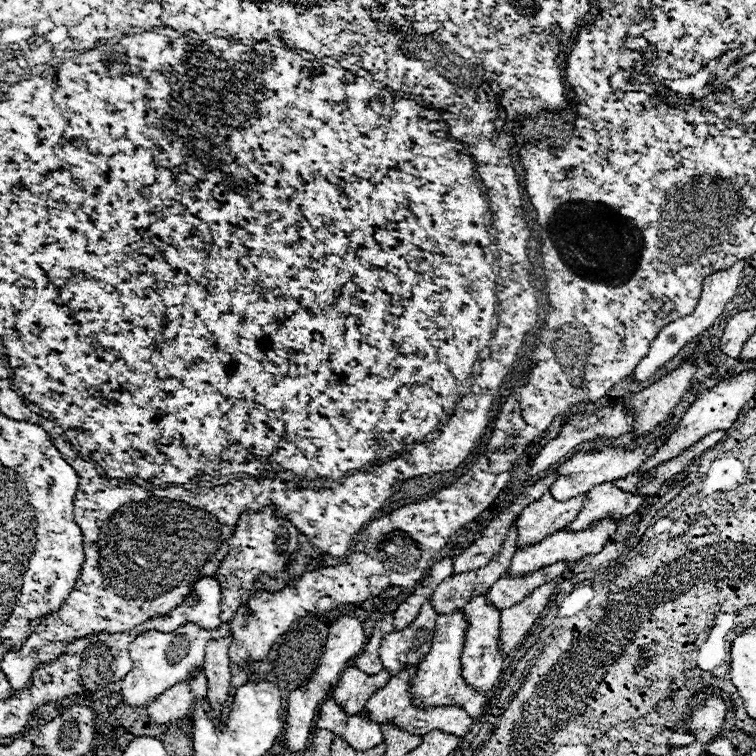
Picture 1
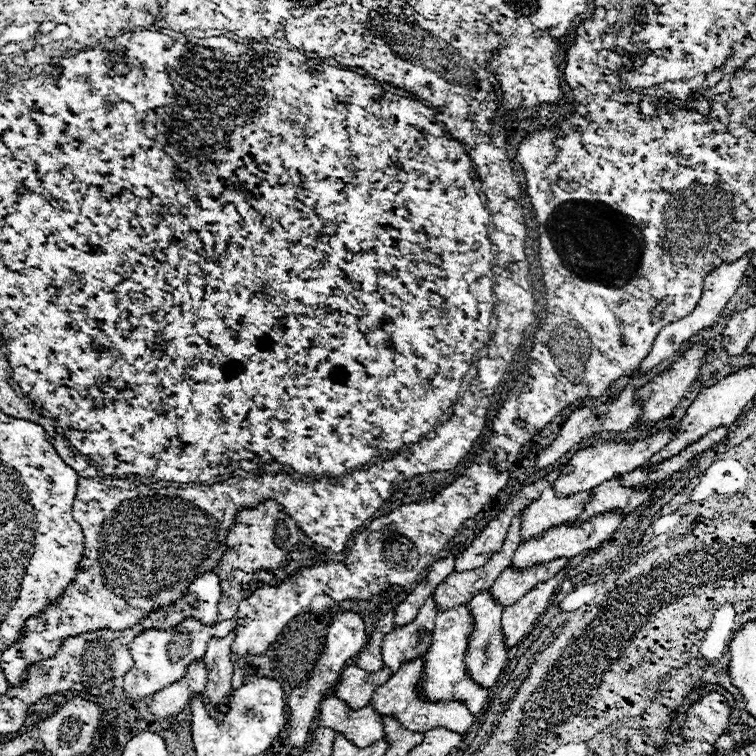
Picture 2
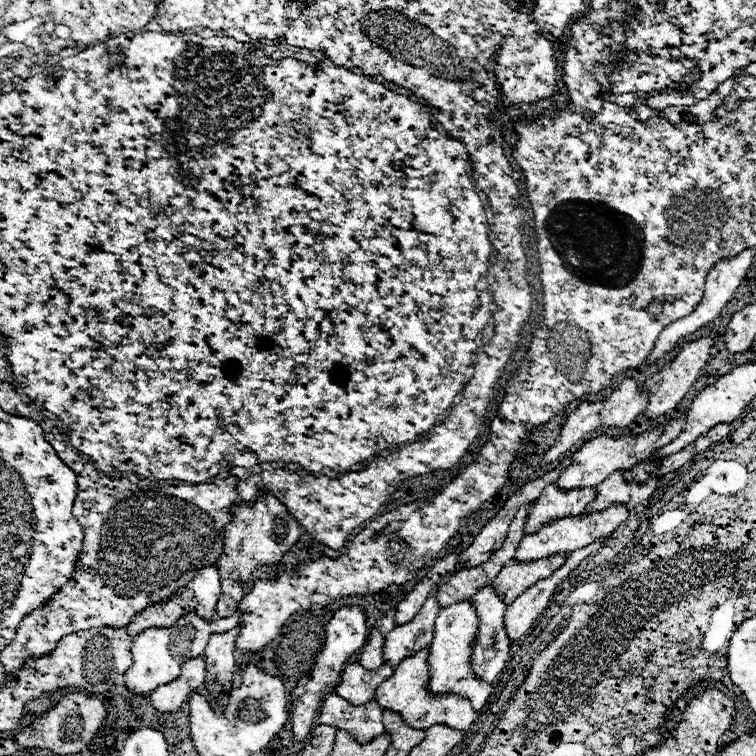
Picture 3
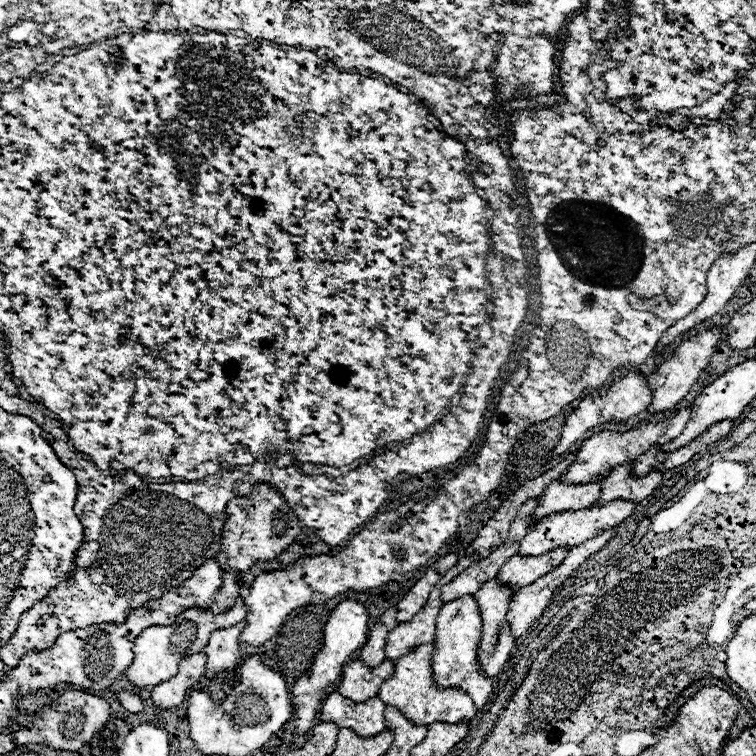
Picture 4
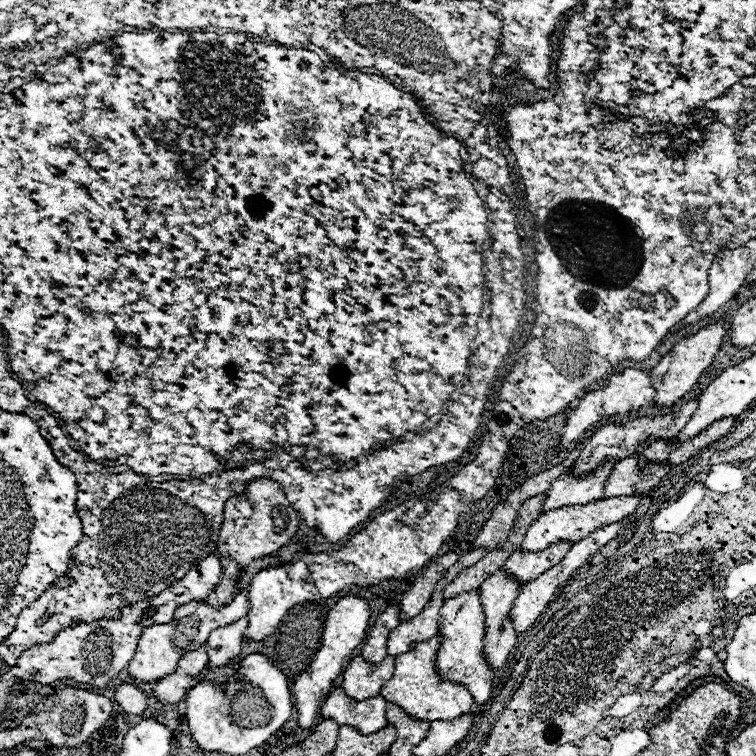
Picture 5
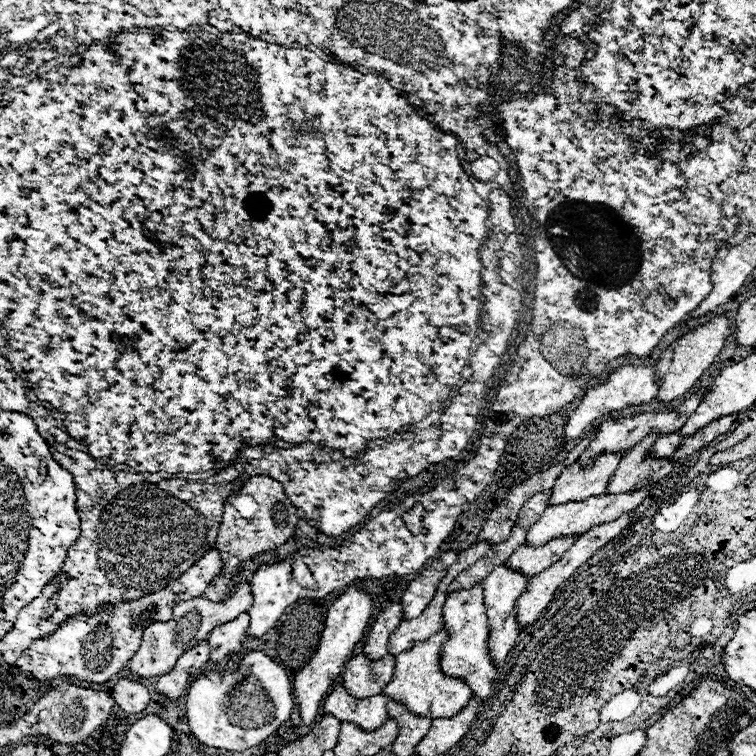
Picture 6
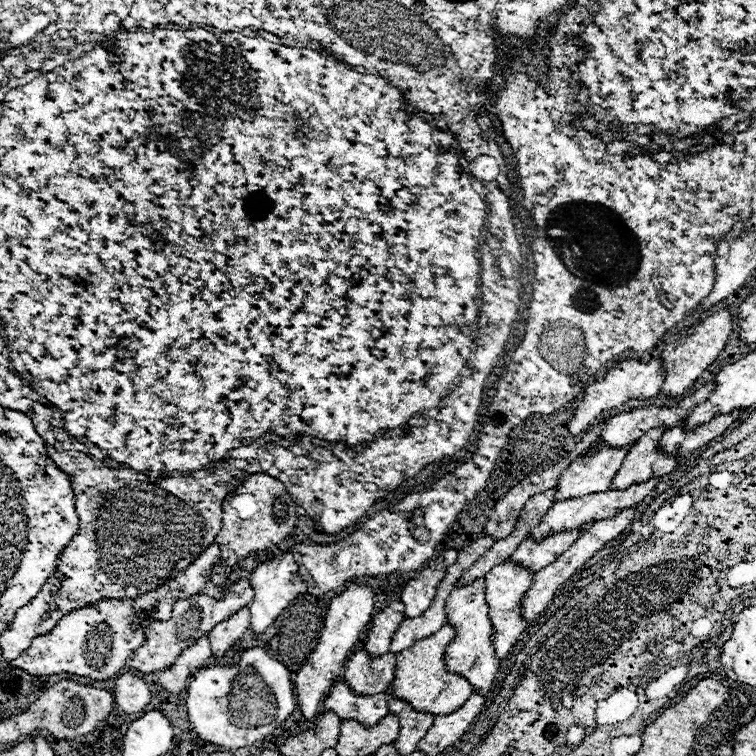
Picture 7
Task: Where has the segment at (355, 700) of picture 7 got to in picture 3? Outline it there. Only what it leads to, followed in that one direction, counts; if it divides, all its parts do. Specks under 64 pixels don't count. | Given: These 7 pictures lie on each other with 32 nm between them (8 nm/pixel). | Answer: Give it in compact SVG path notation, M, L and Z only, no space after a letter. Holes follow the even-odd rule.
M330 694L320 706L320 724L336 726L338 730L348 730L358 742L368 742L384 732L382 708L376 700L364 706L352 706L338 694Z

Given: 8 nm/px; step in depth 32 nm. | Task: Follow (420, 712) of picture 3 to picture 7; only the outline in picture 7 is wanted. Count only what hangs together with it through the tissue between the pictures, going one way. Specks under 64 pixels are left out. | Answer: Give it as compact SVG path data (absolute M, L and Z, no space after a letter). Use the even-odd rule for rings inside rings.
M446 622L442 630L434 632L434 636L428 636L426 640L418 640L414 642L414 646L406 648L406 652L400 652L396 658L396 676L394 682L390 684L394 694L410 702L412 708L432 712L434 716L450 714L456 708L460 708L470 698L472 684L464 676L446 670L444 656L446 656L446 648L454 638L456 638L456 628L450 626L450 622Z

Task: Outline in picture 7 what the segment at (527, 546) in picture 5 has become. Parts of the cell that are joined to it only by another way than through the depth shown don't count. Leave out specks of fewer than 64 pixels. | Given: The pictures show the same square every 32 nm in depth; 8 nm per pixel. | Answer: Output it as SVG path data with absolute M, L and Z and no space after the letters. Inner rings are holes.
M654 478L654 480L646 480L642 484L632 484L630 488L626 490L606 490L606 492L592 492L590 496L582 496L580 500L562 500L562 502L556 502L554 508L550 508L544 516L542 516L542 522L538 526L534 526L530 530L530 534L540 540L542 536L550 534L550 532L560 532L560 530L566 530L566 528L580 528L580 526L586 526L586 524L594 524L598 520L604 520L604 518L610 518L614 516L616 512L620 512L622 508L626 506L632 506L632 504L640 504L648 492L652 492L656 488L656 484L660 482L662 478Z

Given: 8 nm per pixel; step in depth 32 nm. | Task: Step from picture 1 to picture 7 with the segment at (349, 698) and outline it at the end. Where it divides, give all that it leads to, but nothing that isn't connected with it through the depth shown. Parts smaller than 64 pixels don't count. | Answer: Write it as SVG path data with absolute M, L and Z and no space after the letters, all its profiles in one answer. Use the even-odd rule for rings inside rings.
M358 648L346 662L344 680L358 694L378 694L386 692L392 684L396 670L396 654L388 652L386 656L370 656L366 648Z

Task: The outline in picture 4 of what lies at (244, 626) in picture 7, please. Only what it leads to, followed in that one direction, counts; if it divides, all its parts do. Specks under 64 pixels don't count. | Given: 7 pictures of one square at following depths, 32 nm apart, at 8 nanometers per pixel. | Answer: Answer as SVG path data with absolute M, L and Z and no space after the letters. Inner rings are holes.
M240 620L238 624L212 632L210 640L204 648L208 662L206 662L206 674L214 676L220 670L234 670L236 664L236 656L240 652L240 634L244 628L246 620Z

